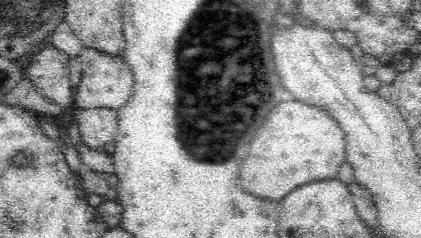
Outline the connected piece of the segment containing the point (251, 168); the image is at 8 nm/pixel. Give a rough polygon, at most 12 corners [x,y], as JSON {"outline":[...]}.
{"outline":[[281,102],[241,164],[241,188],[278,203],[339,178],[343,129]]}

